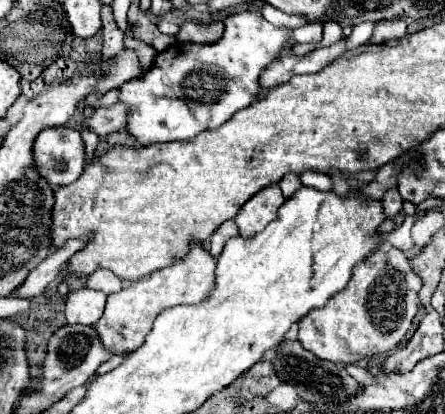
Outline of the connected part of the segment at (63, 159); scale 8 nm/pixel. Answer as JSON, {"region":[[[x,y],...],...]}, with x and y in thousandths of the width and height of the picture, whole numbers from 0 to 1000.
{"region":[[[153,304],[103,309],[81,329],[72,362],[76,362],[72,382],[76,382],[76,401],[81,401],[85,420],[94,430],[103,430],[117,454],[171,440],[189,411],[189,391],[193,391],[189,386],[189,343],[171,309],[153,309]]]}

